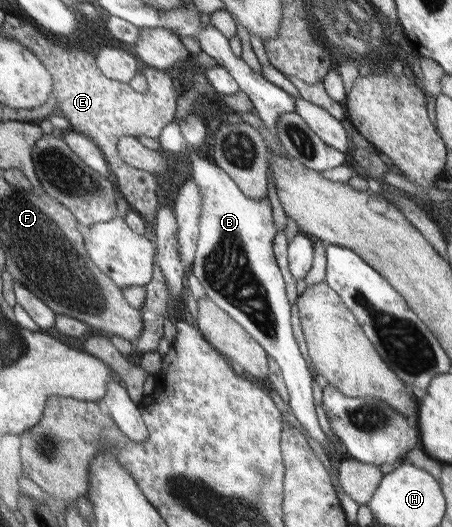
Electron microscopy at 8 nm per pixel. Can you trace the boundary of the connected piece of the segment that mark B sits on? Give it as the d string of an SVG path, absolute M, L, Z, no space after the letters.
M176 123L166 124L157 142L161 151L183 152L191 165L191 179L198 184L202 198L196 251L190 265L193 276L203 286L205 297L240 324L275 361L287 388L290 419L305 427L309 438L321 448L329 449L330 443L317 423L311 398L311 374L291 332L289 302L271 250L276 224L268 197L246 197L224 170L187 144Z

